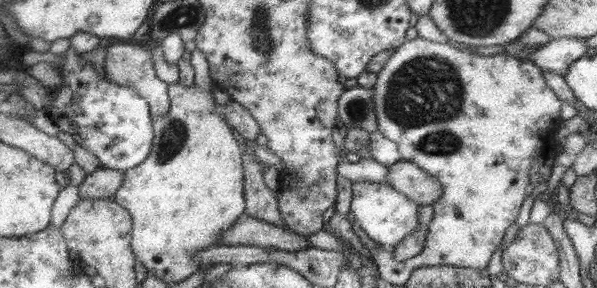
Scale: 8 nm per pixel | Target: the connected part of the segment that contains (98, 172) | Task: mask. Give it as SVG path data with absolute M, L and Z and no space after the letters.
M98 168L77 185L79 198L108 198L120 187L122 173L108 168Z

